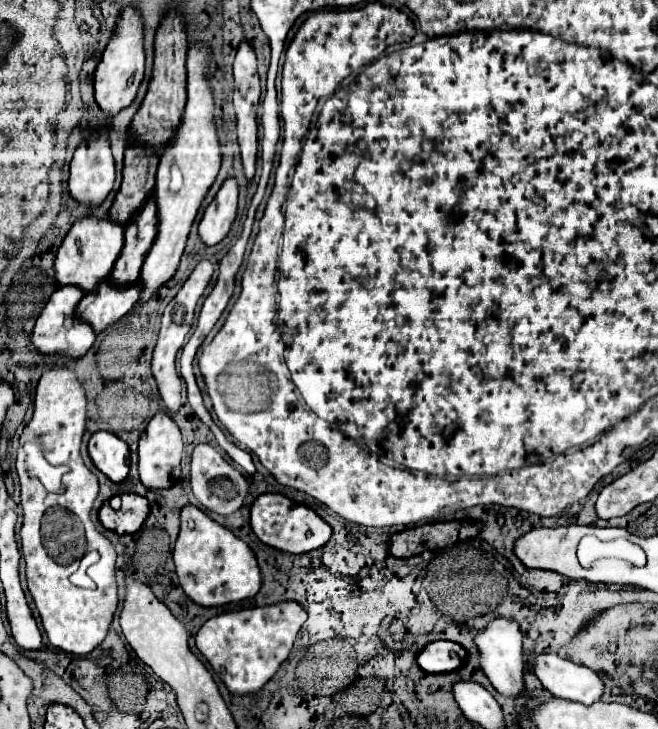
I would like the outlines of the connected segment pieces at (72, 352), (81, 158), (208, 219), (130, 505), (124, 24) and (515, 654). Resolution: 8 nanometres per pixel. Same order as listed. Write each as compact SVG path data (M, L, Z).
M63 286L53 292L53 296L45 304L31 332L31 344L35 346L37 354L43 354L43 356L59 354L63 358L83 358L89 352L89 348L95 342L95 334L91 326L87 326L75 316L75 306L81 298L83 298L83 292L77 290L75 286Z
M99 128L97 134L91 136L91 142L89 144L79 144L79 148L75 150L67 188L69 188L71 198L75 202L79 202L79 204L101 206L103 200L109 196L109 192L113 188L115 166L113 166L113 154L111 154L111 148L109 148L107 134L109 134L109 128Z
M227 178L211 206L207 206L205 216L199 224L199 238L203 240L203 244L207 246L219 244L231 228L235 212L237 212L237 182L235 178Z
M121 494L121 500L123 500L123 504L119 510L113 510L109 506L109 502L105 502L99 510L99 520L101 520L103 528L113 530L117 534L135 534L143 526L145 518L149 516L149 500L145 496L139 496L139 494Z
M129 6L121 12L117 32L111 38L109 46L103 52L103 58L95 70L95 102L107 116L119 114L123 108L131 106L139 92L139 84L143 80L143 66L145 66L145 54L143 54L143 22L139 12Z
M497 616L489 620L487 626L475 634L473 640L481 656L479 666L489 678L489 682L493 684L493 688L501 692L503 696L513 696L513 694L523 692L523 652L521 652L523 634L521 634L521 626L517 624L517 620Z

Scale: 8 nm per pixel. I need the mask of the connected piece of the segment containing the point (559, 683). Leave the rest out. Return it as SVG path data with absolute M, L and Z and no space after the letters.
M539 654L533 660L533 672L557 698L575 700L589 706L603 694L603 682L593 670L561 658L559 654Z

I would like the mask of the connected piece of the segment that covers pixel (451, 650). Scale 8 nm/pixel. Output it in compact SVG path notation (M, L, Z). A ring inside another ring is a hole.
M431 642L417 654L417 664L425 672L441 674L461 668L465 658L465 650L455 642Z

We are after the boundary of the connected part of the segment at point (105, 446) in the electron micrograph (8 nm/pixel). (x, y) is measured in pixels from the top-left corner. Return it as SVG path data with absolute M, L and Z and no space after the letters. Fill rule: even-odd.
M95 432L89 440L89 456L93 464L111 480L123 482L129 474L129 448L111 432Z

